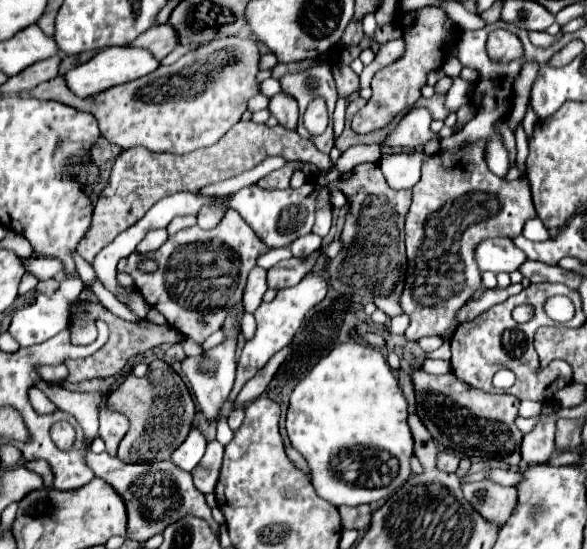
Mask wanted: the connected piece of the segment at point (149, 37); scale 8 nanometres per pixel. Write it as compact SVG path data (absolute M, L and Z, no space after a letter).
M162 24L162 26L152 26L148 28L146 32L142 32L134 42L132 46L136 48L146 48L154 58L162 60L166 54L170 54L176 46L178 46L178 40L174 36L174 30L168 26L168 24Z

